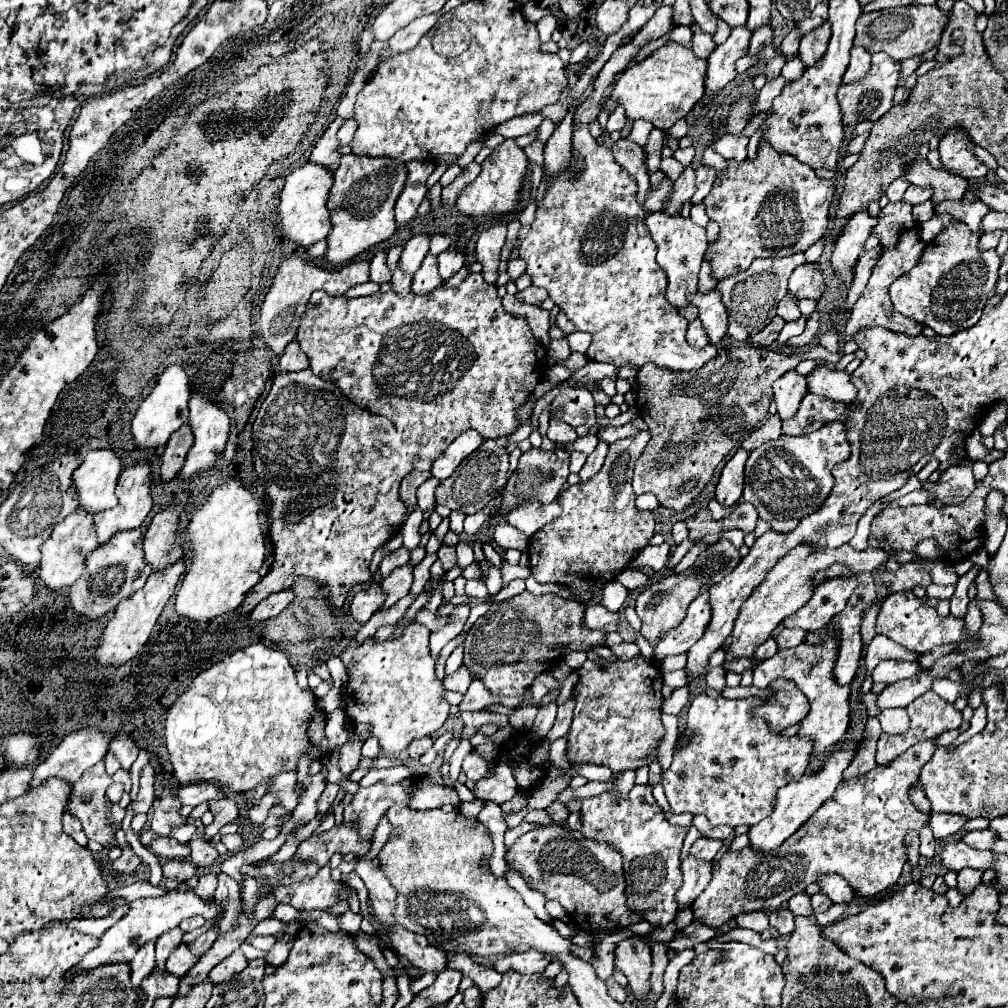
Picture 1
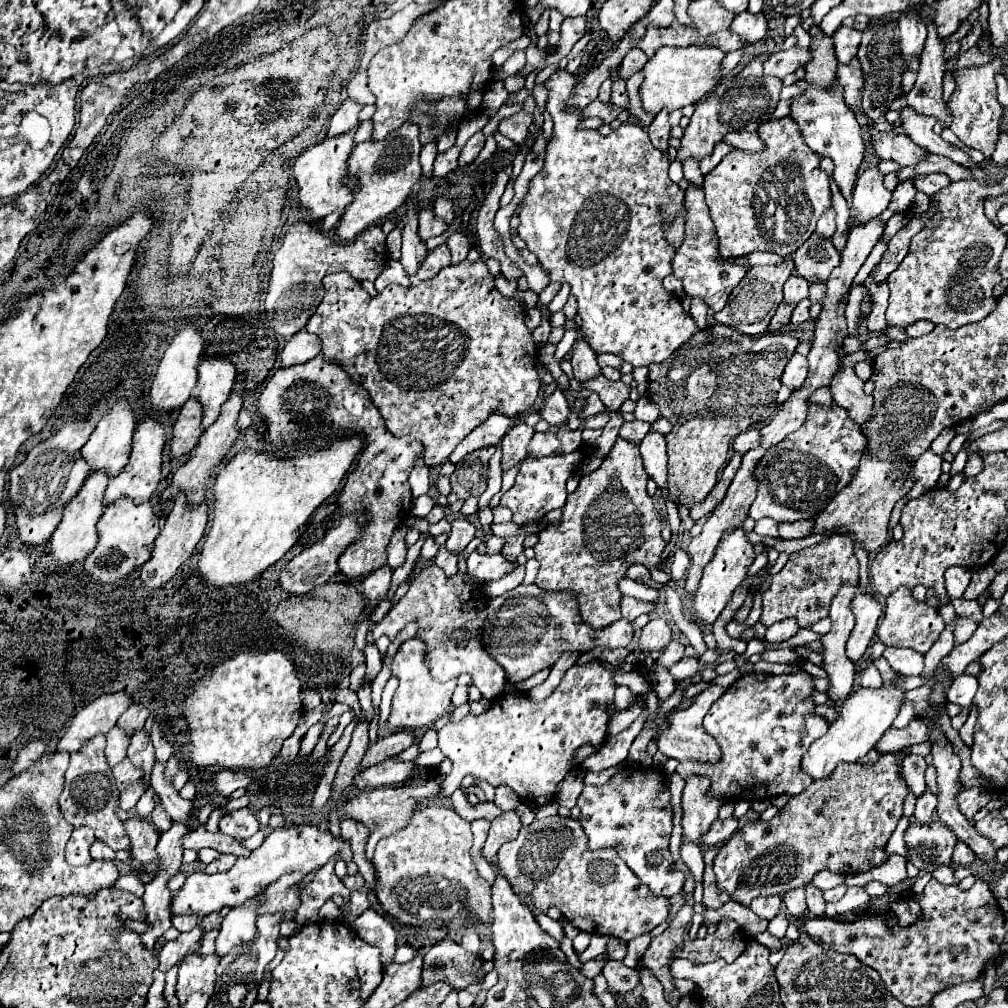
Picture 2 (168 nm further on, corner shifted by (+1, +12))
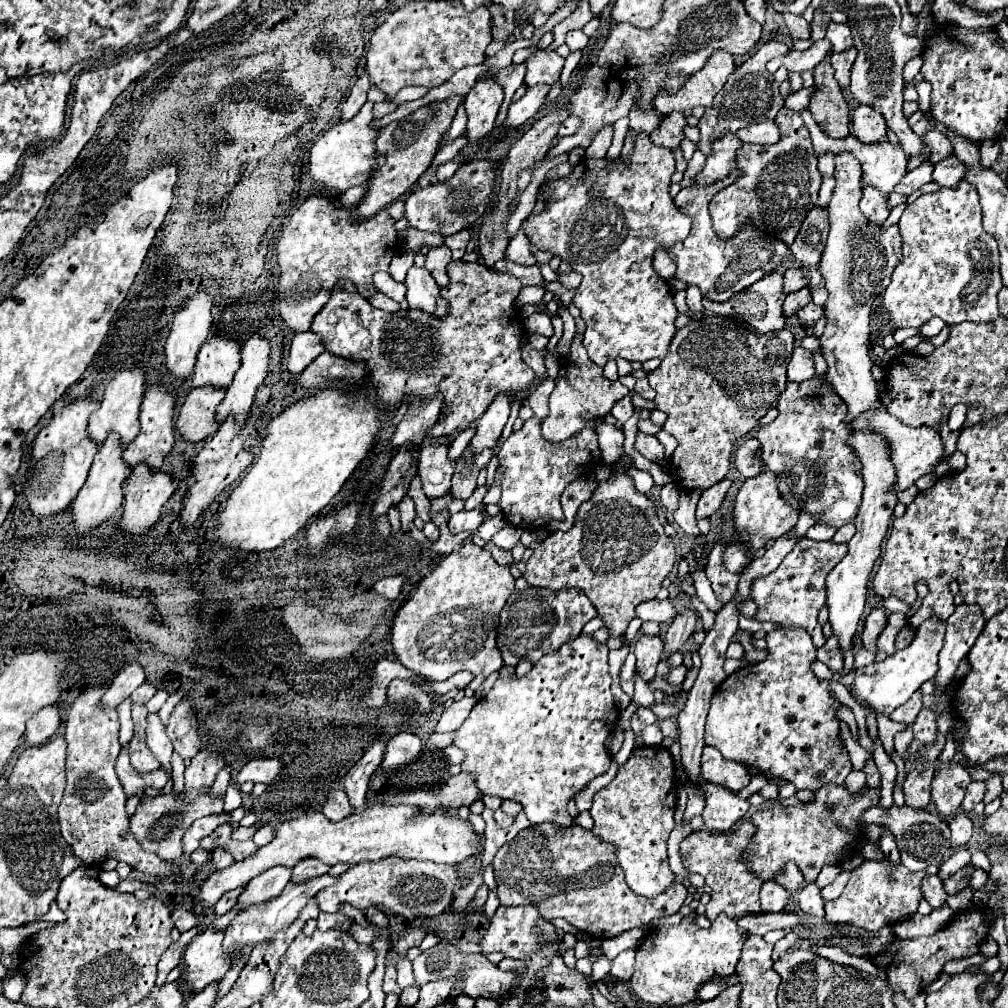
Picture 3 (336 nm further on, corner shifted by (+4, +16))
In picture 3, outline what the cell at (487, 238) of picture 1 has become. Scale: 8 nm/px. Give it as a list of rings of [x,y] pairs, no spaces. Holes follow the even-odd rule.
[[[581,50],[571,52],[565,58],[565,64],[564,64],[563,70],[560,75],[562,89],[564,89],[567,86],[567,84],[569,83],[570,75],[571,75],[572,71],[577,67],[581,58],[582,58],[582,51]]]

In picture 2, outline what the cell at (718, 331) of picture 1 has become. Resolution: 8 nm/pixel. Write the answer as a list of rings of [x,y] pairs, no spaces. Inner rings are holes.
[[[690,184],[690,188],[686,190],[686,198],[684,204],[688,208],[688,232],[686,232],[686,240],[682,242],[682,246],[676,250],[676,256],[672,260],[672,268],[674,268],[674,276],[682,280],[684,284],[684,292],[688,296],[698,296],[702,298],[712,312],[720,312],[732,292],[732,288],[736,286],[736,282],[740,282],[744,278],[744,272],[748,272],[748,268],[742,266],[734,266],[734,264],[718,264],[718,240],[714,236],[714,224],[712,218],[708,214],[708,206],[704,202],[704,192],[702,188]]]

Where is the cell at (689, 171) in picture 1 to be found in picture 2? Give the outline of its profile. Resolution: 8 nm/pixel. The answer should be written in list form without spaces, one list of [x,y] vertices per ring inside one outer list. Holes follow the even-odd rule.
[[[762,54],[762,56],[754,58],[742,72],[724,76],[720,80],[720,84],[716,86],[716,90],[696,106],[696,112],[690,118],[690,124],[682,138],[682,146],[676,156],[676,160],[680,164],[684,164],[688,158],[702,162],[702,158],[712,152],[714,144],[718,144],[724,138],[724,132],[736,132],[736,130],[738,132],[756,132],[758,124],[762,124],[764,120],[770,118],[770,114],[774,112],[774,108],[778,104],[782,80],[766,78],[762,74],[762,64],[766,58],[768,58],[768,54]]]

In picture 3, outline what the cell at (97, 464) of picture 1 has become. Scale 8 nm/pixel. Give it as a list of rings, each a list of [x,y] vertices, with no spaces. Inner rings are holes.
[[[133,366],[129,370],[119,372],[107,384],[99,410],[93,412],[91,418],[89,418],[91,440],[101,444],[101,442],[105,442],[109,432],[117,432],[121,436],[123,448],[127,448],[127,444],[131,444],[139,434],[139,406],[141,406],[141,400],[143,400],[143,392],[145,392],[145,370],[141,366]]]

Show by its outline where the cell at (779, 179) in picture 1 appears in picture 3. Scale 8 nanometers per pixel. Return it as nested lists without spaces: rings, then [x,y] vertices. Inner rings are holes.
[[[783,108],[775,122],[781,128],[781,140],[773,146],[743,144],[737,156],[737,170],[741,176],[731,184],[731,188],[715,194],[709,204],[713,228],[719,238],[731,238],[737,228],[745,224],[745,218],[753,218],[757,228],[771,232],[771,236],[785,240],[785,244],[793,244],[801,228],[801,220],[805,220],[805,212],[817,204],[821,174],[817,170],[809,130],[805,128],[801,114]]]

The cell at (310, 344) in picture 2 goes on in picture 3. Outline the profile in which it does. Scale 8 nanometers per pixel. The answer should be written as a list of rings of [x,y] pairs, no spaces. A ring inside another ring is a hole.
[[[315,332],[295,334],[291,352],[289,352],[289,360],[287,360],[289,372],[299,376],[323,352],[325,352],[325,346],[323,346],[323,338],[319,334],[315,334]]]

